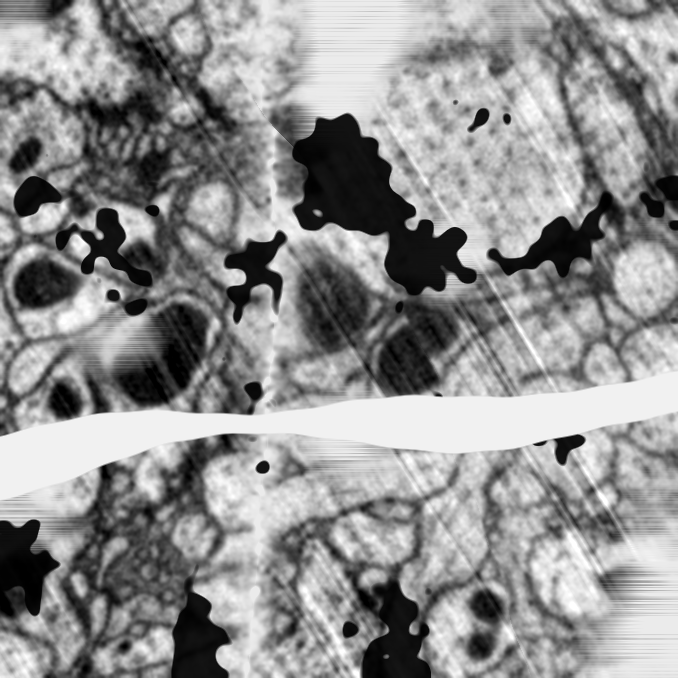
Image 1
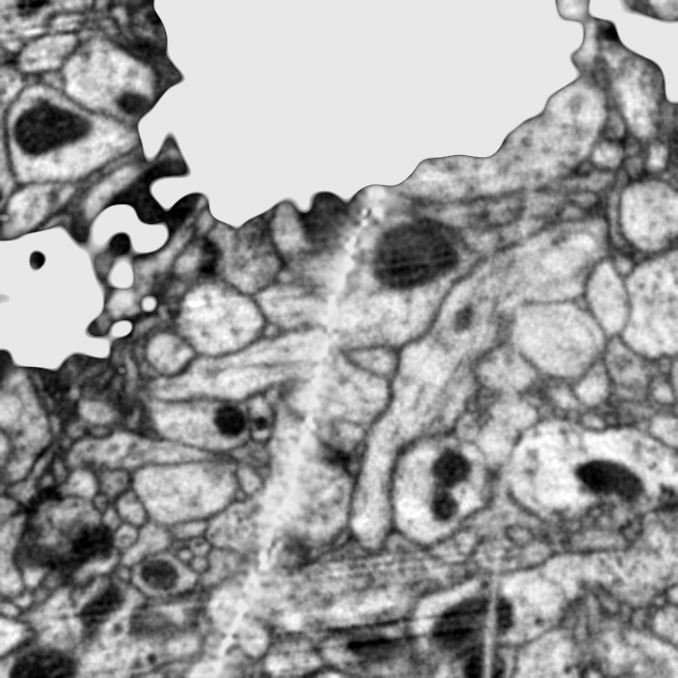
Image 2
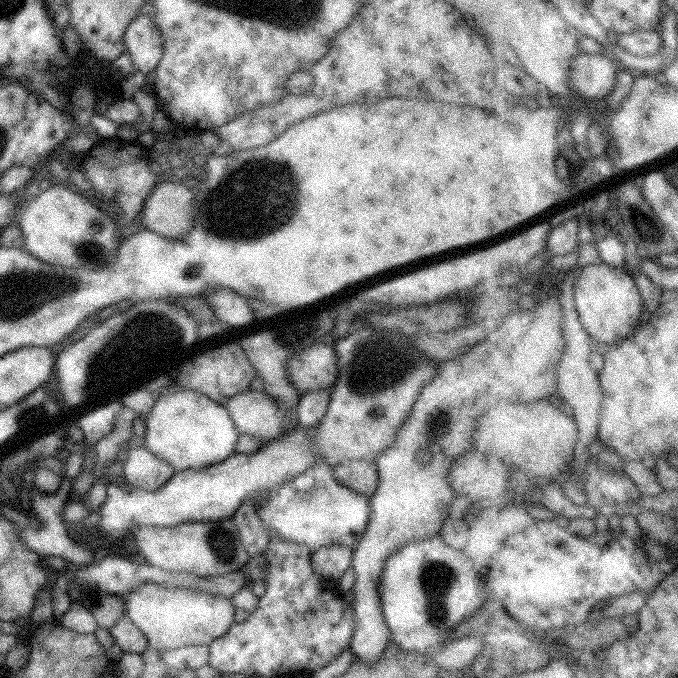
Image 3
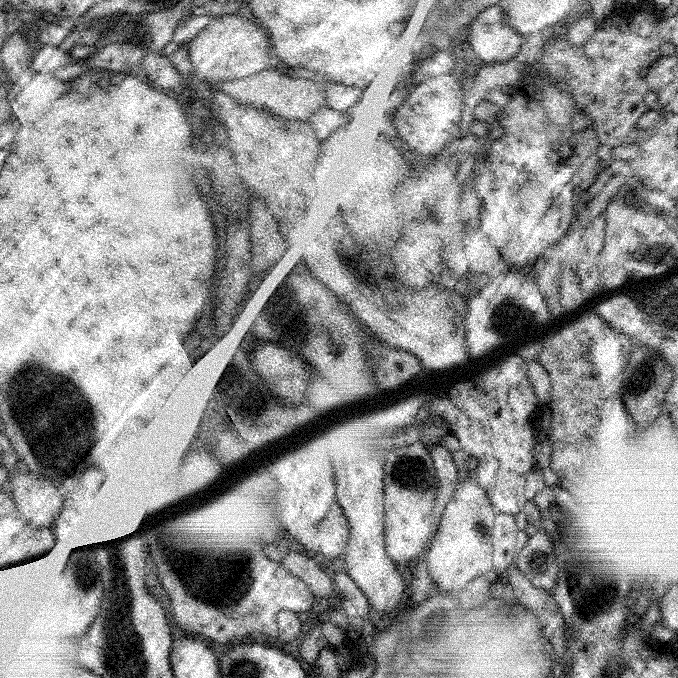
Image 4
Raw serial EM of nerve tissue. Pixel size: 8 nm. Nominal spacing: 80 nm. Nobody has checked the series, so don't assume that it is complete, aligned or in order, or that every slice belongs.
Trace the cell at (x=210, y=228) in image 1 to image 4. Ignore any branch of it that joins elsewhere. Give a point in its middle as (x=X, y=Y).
(x=39, y=503)

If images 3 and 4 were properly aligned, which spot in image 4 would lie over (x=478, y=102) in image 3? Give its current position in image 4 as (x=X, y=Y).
(x=2, y=153)

